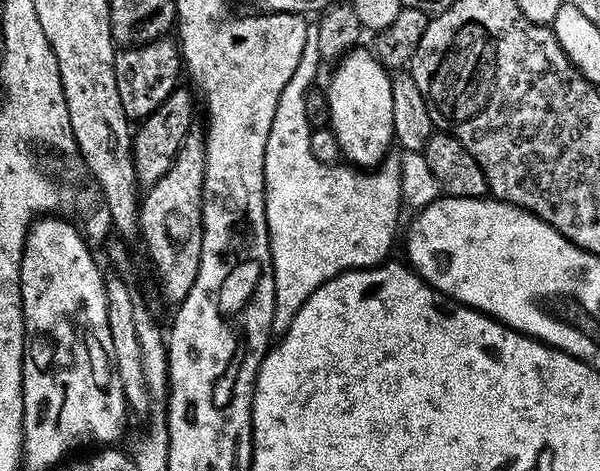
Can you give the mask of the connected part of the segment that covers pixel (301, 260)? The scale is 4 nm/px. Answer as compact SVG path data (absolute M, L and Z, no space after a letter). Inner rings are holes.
M308 39L298 62L298 70L286 82L278 98L278 110L274 110L274 122L266 138L264 155L264 213L268 223L268 245L272 251L272 273L274 274L274 318L272 331L282 334L294 322L294 314L330 278L343 272L350 272L357 266L369 263L368 256L377 256L377 261L389 259L388 251L396 240L396 223L400 220L403 194L398 160L395 155L385 156L375 170L358 170L358 180L354 178L357 169L343 163L320 163L311 153L313 125L308 125L308 87L312 88L316 79L316 69L322 63L315 39ZM358 182L366 188L358 187Z

